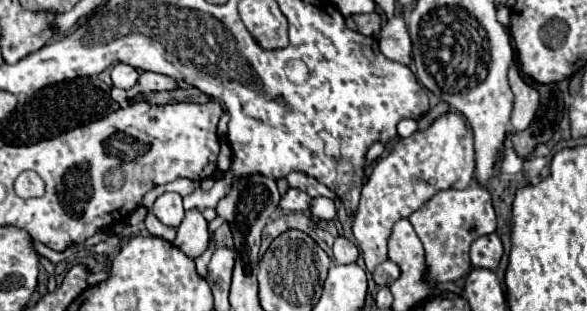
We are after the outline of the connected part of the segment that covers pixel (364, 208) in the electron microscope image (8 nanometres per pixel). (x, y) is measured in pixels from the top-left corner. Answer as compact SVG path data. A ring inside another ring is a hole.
M444 113L428 129L416 131L408 139L398 139L390 155L380 159L368 175L352 223L366 269L374 271L376 265L388 259L386 245L396 221L410 217L438 191L466 189L472 183L474 169L474 135L458 113Z

